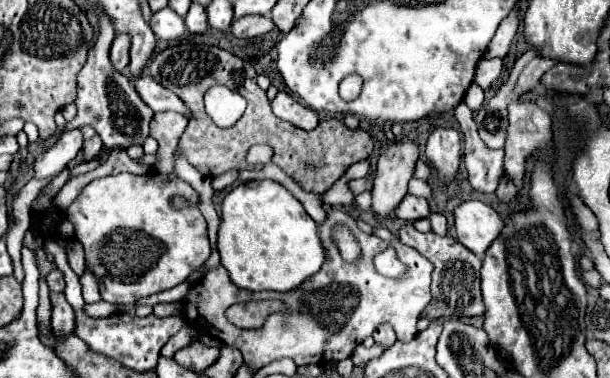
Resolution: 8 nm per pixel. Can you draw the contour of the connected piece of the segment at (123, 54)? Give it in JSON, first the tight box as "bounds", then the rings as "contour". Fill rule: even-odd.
{"bounds":[111,34,131,70],"contour":[[[119,34],[113,40],[113,46],[111,46],[111,62],[119,70],[123,70],[129,64],[129,46],[131,46],[129,42],[131,42],[131,38],[127,34]]]}

